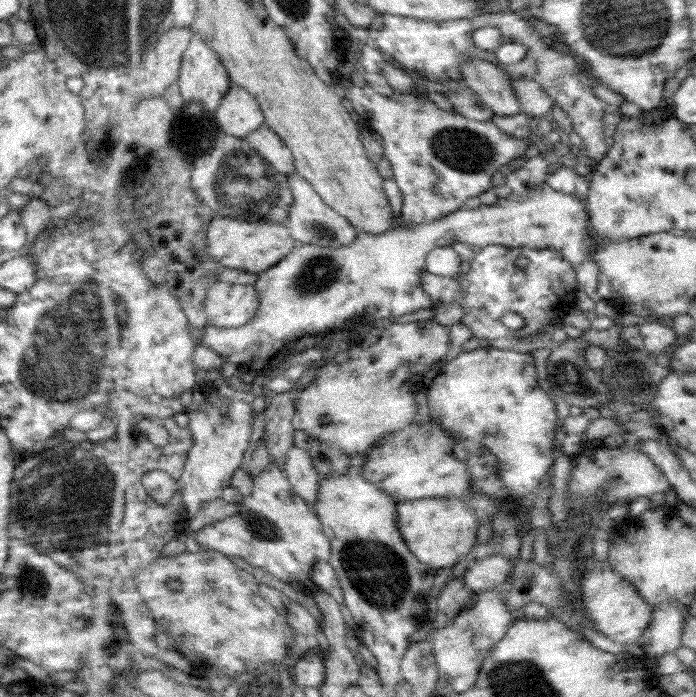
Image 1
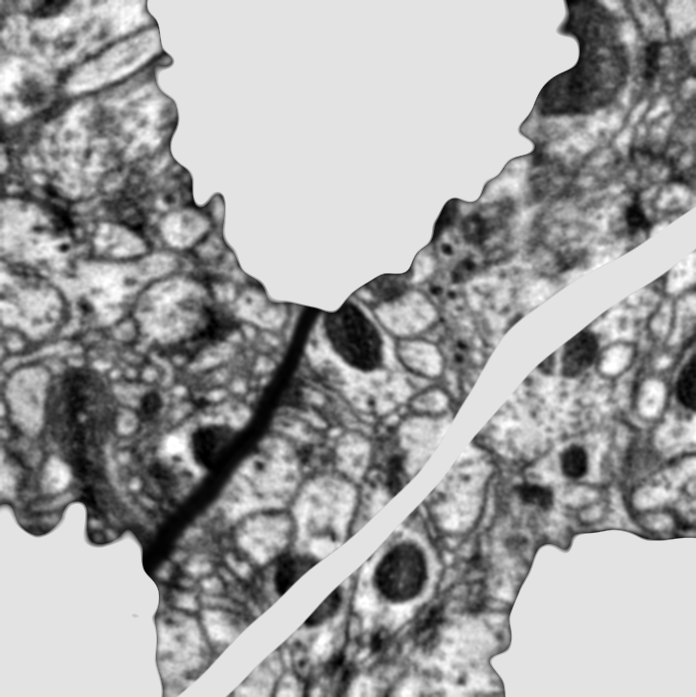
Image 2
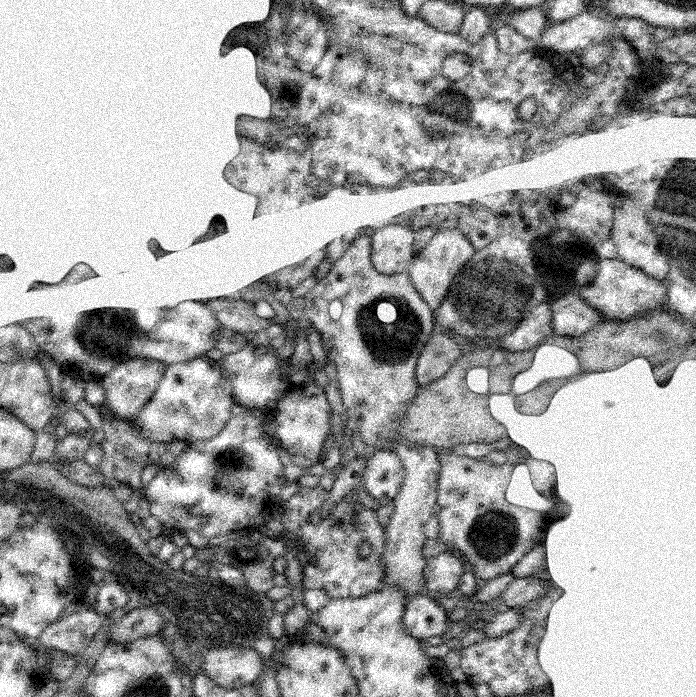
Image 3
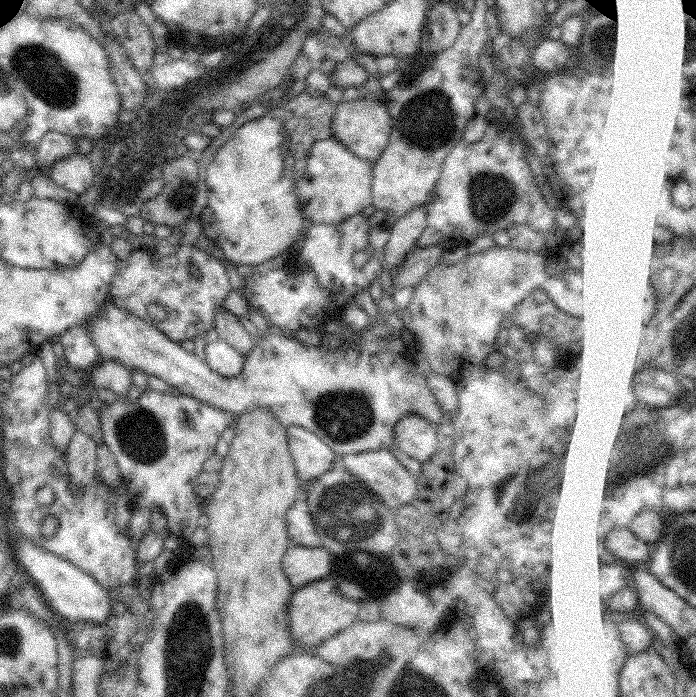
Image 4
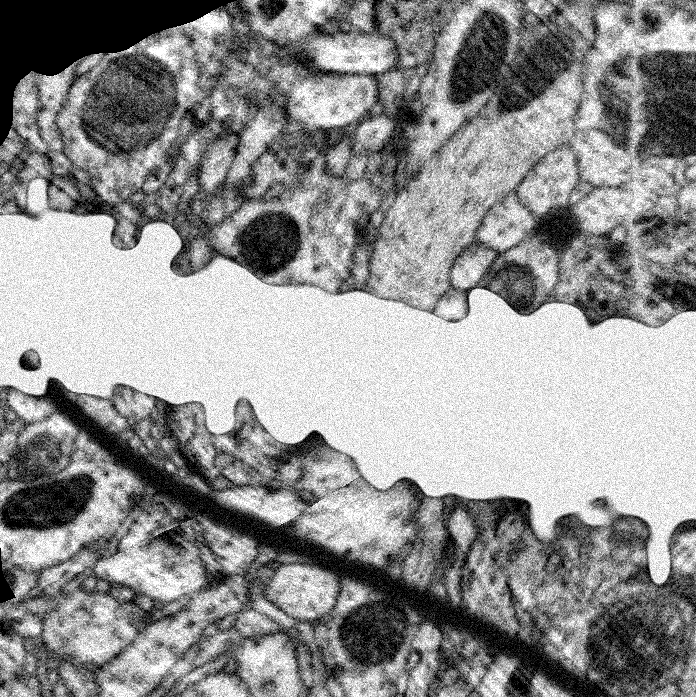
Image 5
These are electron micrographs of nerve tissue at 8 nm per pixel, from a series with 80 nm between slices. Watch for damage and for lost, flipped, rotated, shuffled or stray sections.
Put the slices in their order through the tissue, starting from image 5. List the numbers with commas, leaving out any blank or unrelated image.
5, 1, 4, 3, 2

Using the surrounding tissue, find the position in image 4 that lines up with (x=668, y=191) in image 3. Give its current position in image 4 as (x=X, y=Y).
(x=420, y=686)

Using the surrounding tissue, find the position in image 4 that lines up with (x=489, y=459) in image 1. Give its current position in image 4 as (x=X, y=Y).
(x=289, y=156)

